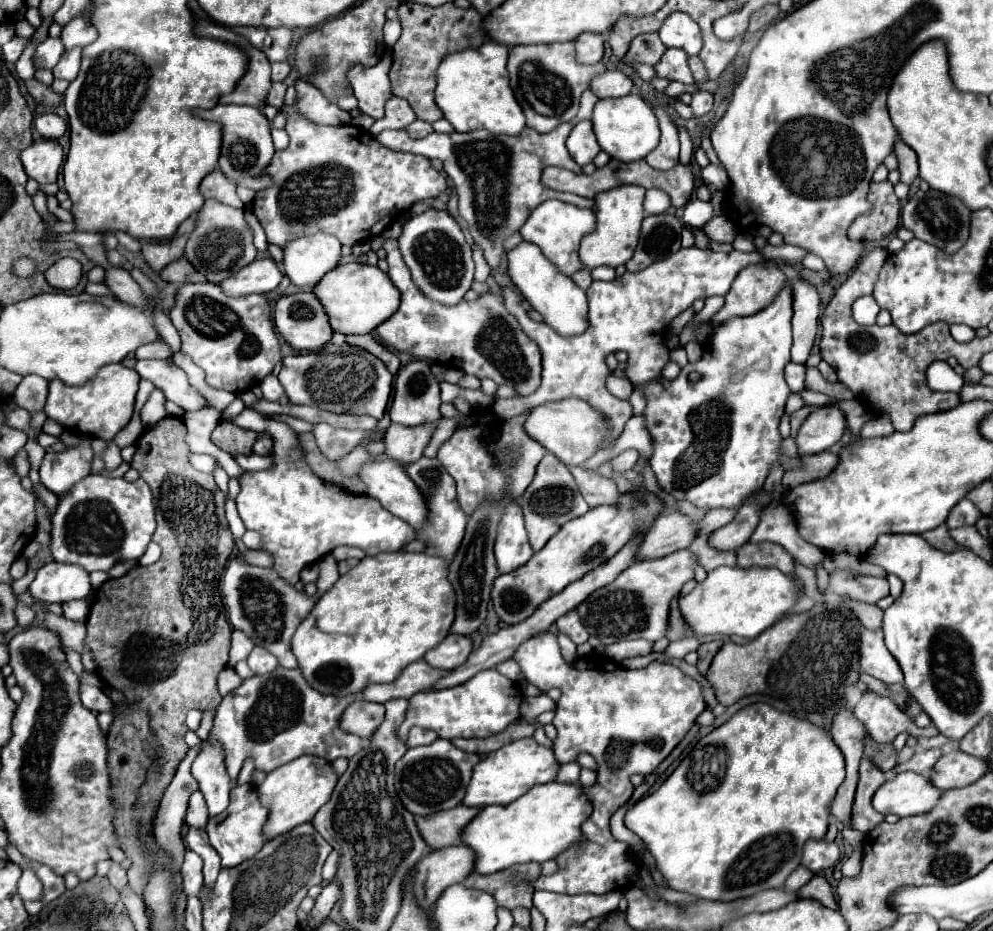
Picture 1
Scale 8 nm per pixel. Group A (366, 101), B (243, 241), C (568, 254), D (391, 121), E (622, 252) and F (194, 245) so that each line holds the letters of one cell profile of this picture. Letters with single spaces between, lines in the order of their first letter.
A
B F
C
D
E

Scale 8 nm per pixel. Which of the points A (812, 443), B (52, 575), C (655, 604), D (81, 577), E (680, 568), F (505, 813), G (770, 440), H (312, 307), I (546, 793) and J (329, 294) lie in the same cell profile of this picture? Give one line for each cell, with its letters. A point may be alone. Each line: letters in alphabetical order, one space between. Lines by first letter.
A
B D
C E
F I
G
H
J

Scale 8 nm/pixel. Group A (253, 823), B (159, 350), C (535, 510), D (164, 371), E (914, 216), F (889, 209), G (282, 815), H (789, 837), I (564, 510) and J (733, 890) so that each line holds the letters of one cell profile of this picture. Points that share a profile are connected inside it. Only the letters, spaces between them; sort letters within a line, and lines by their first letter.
A
B
C I
D
E
F
G
H J

